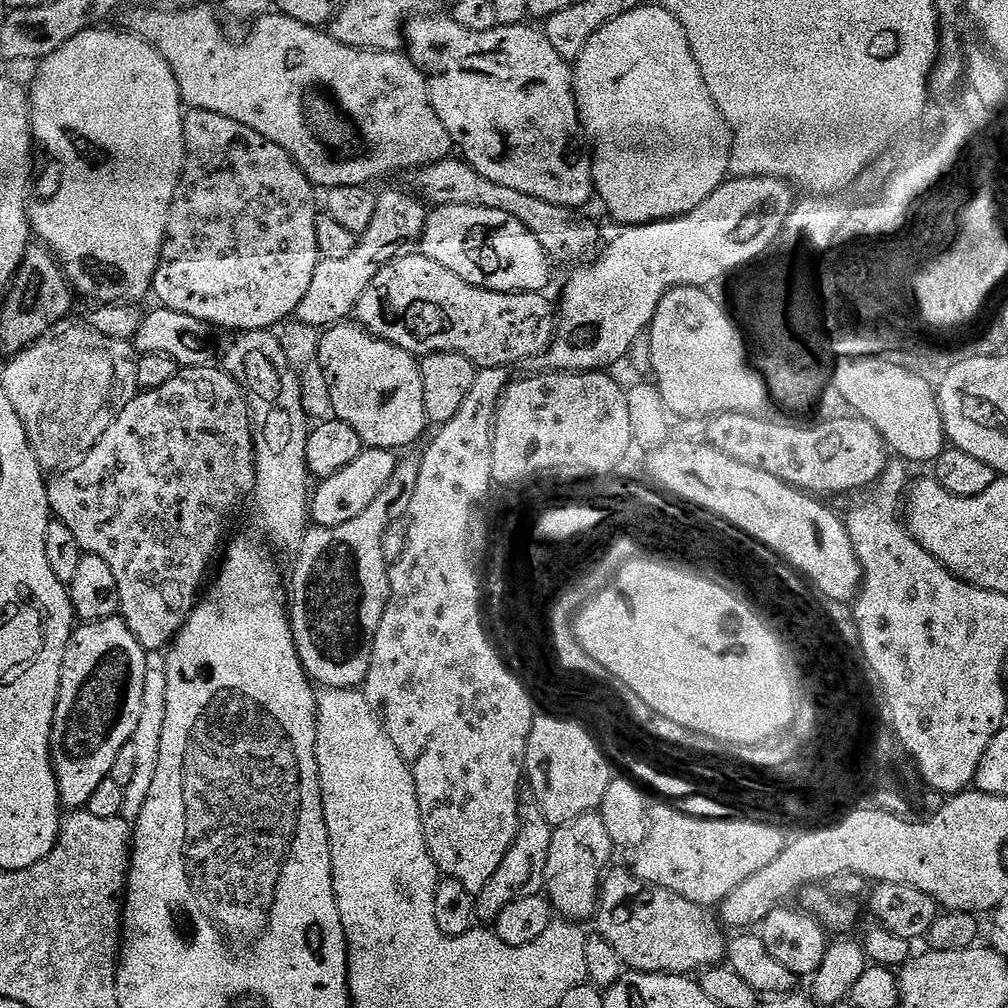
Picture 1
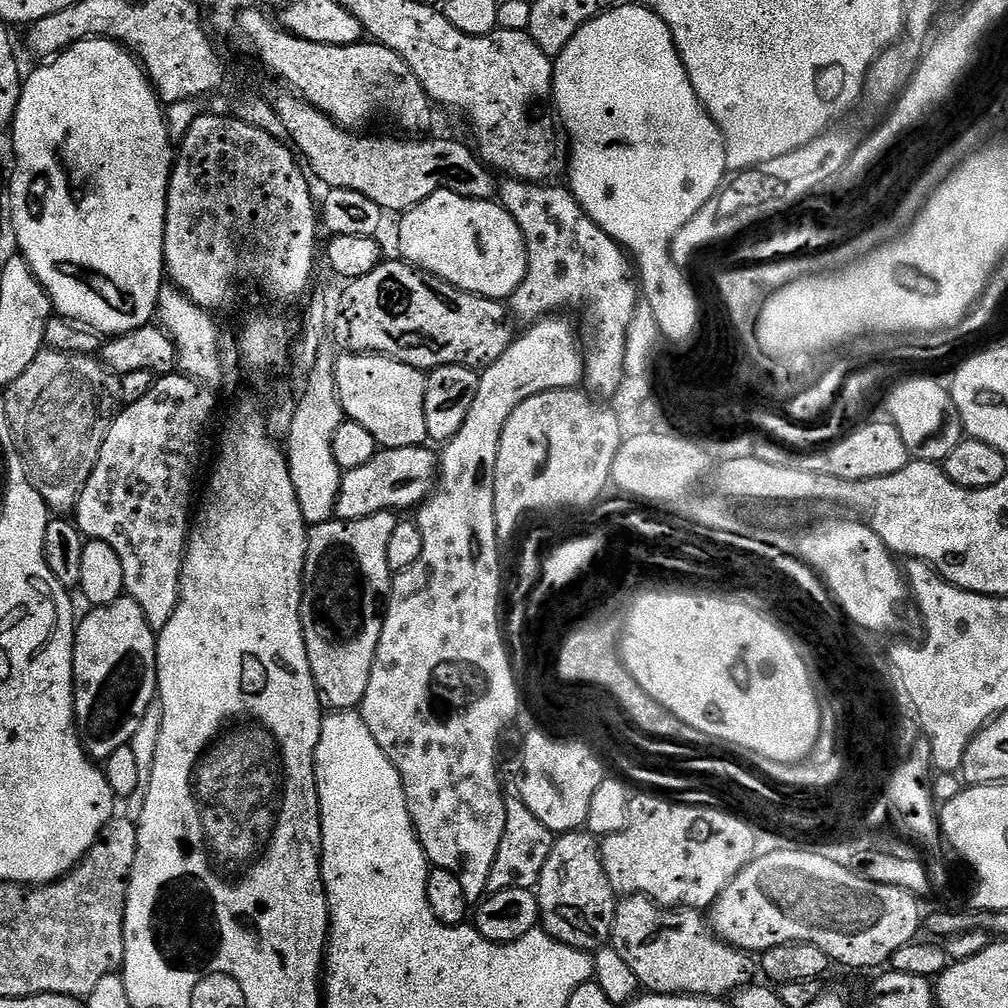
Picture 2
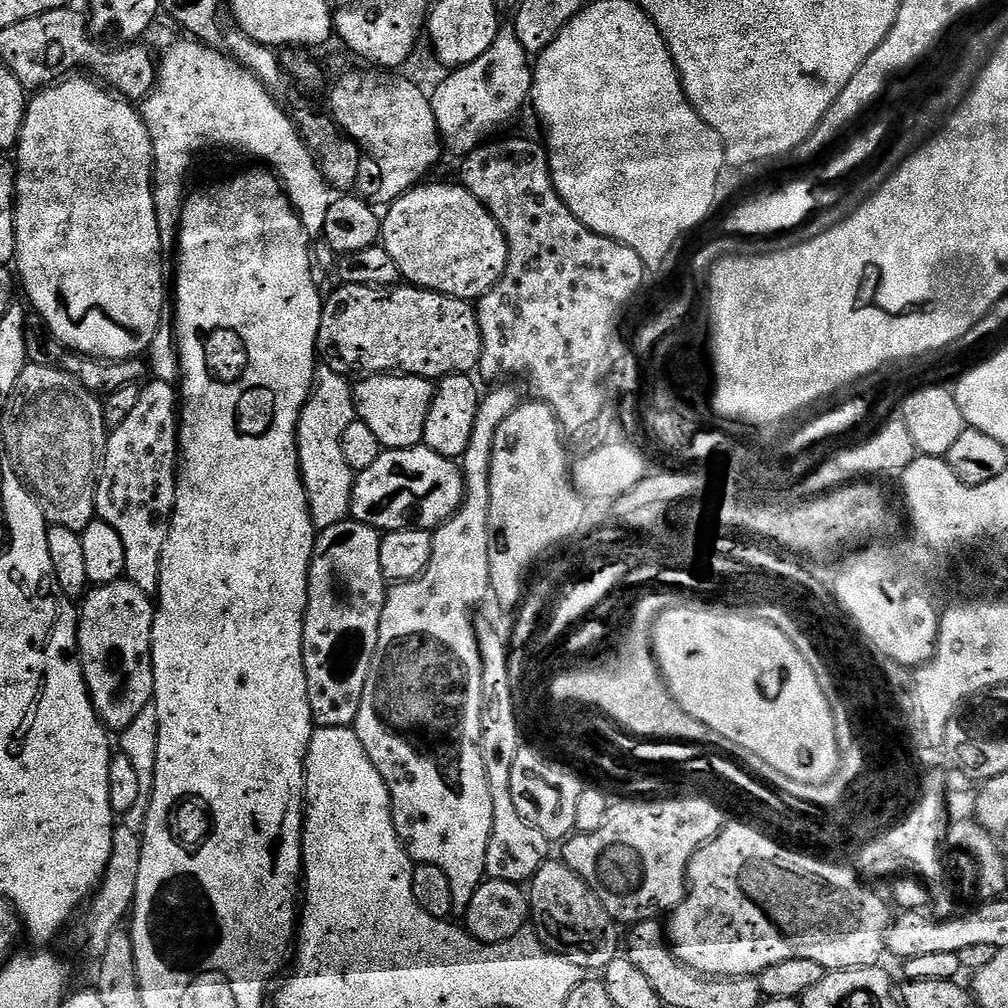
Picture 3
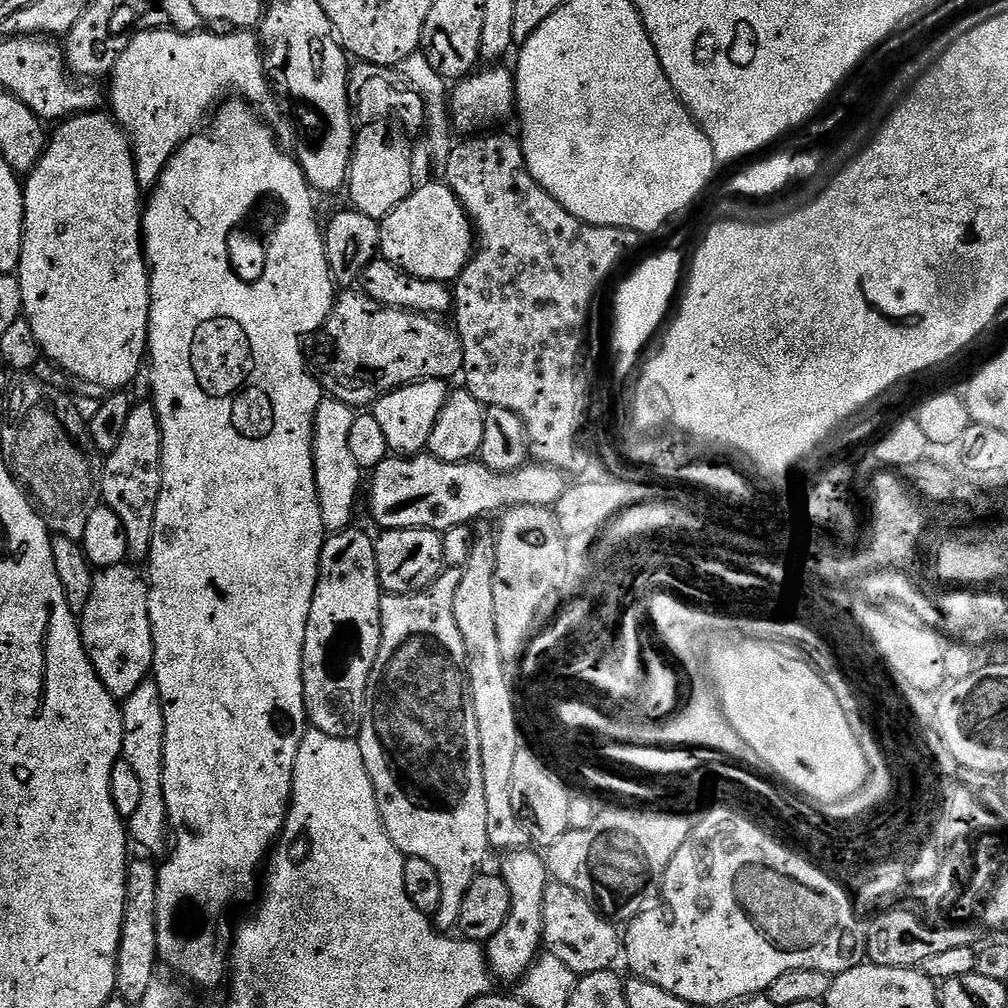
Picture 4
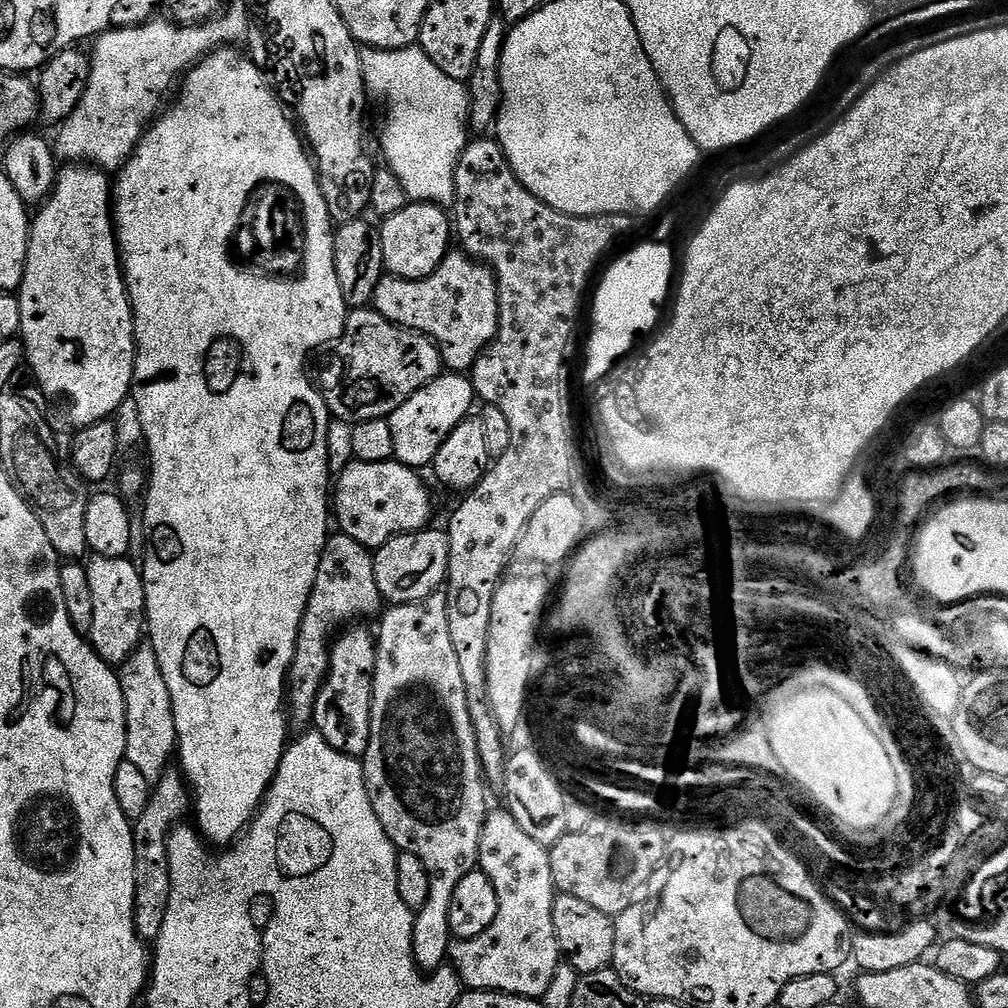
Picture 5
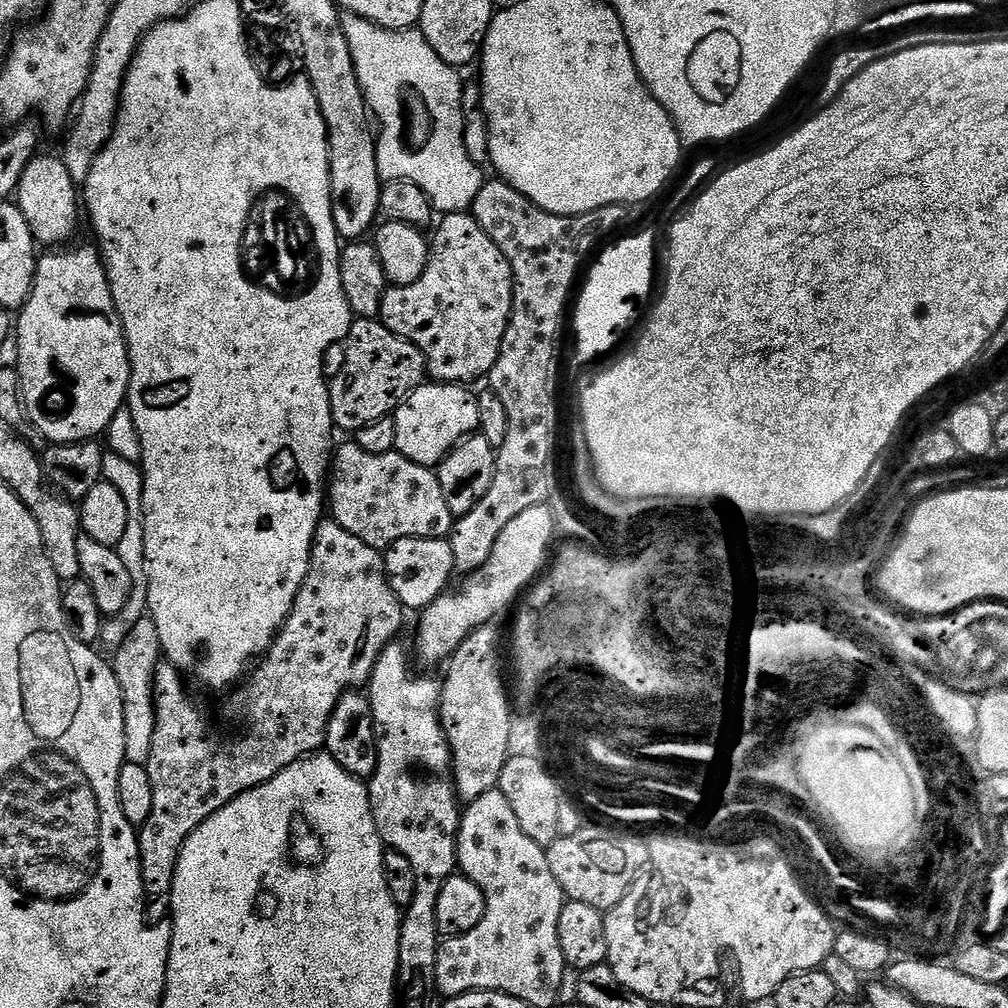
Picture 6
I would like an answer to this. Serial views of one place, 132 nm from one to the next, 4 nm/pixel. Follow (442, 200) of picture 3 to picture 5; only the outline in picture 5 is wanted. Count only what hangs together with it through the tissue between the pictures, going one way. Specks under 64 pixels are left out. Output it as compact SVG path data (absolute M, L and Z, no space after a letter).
M408 202L397 213L383 217L382 224L378 228L382 258L385 269L391 275L403 280L425 280L448 257L448 243L454 240L454 224L441 205Z

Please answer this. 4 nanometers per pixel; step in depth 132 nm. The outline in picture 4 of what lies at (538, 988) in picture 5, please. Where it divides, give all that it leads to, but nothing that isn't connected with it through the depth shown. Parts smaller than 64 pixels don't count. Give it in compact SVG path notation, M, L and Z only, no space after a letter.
M526 847L505 852L501 859L504 861L498 868L498 875L506 882L506 890L510 890L510 914L502 925L502 930L498 930L498 934L486 942L488 966L497 981L523 980L542 952L542 898L545 897L550 877L545 857L532 851L531 847Z

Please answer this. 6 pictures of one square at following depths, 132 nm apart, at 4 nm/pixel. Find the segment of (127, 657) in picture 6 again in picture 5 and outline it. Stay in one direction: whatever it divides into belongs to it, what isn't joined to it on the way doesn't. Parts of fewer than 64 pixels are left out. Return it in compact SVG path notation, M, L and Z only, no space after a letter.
M141 643L130 654L125 664L119 665L118 675L126 702L126 750L124 759L134 762L142 774L153 782L166 770L164 760L174 754L176 727L174 706L170 702L170 690L166 690L166 678L162 678L162 666L158 666L158 654L151 643Z

